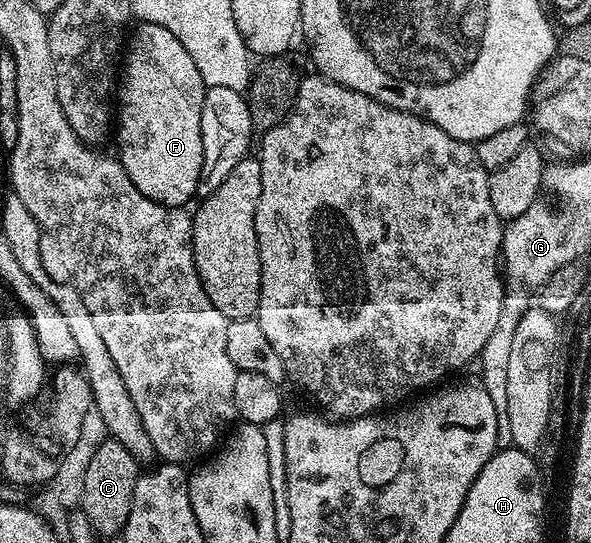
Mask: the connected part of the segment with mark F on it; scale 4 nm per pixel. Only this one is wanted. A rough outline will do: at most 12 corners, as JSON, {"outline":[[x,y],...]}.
{"outline":[[165,26],[130,33],[117,159],[145,198],[199,191],[205,85]]}

